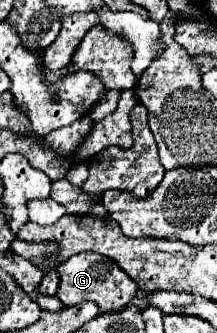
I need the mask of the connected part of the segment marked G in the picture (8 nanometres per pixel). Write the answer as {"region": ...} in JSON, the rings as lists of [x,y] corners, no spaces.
{"region":[[[77,253],[73,257],[69,257],[65,263],[59,263],[57,267],[53,267],[57,273],[61,273],[61,287],[57,289],[57,299],[61,299],[61,303],[65,305],[77,305],[83,301],[95,301],[99,305],[99,311],[119,311],[123,309],[137,293],[137,285],[133,283],[133,279],[129,279],[129,275],[125,275],[125,271],[121,271],[121,267],[117,267],[117,263],[109,261],[105,255],[97,255],[97,253]]]}

